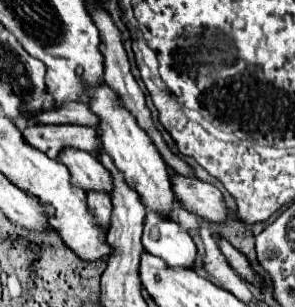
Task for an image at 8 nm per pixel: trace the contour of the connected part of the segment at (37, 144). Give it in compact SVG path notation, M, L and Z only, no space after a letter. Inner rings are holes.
M29 125L23 131L25 143L43 151L47 157L57 159L63 147L75 147L99 155L99 135L93 127L81 125Z

